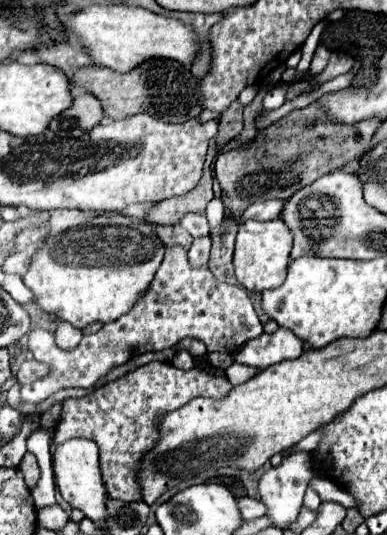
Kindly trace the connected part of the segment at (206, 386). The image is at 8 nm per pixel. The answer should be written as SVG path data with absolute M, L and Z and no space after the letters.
M150 361L148 365L142 365L136 371L102 385L86 397L66 399L62 403L62 413L54 429L54 445L60 445L74 437L92 439L100 449L100 469L108 495L126 503L140 501L136 485L138 461L140 455L154 447L158 439L158 415L178 409L194 397L224 397L228 389L232 389L232 385L226 377L210 375L198 369L182 371L170 363Z

